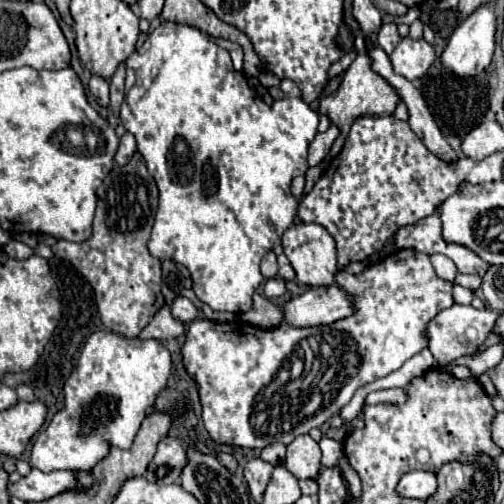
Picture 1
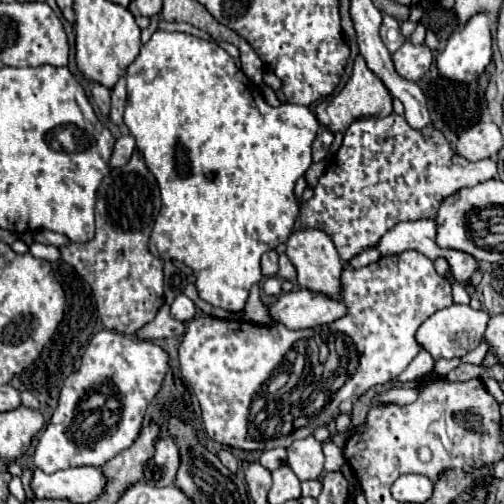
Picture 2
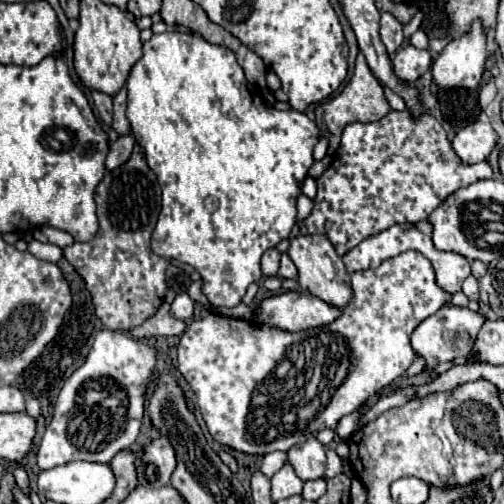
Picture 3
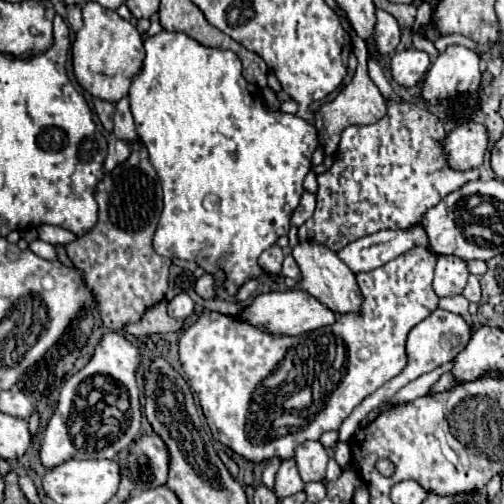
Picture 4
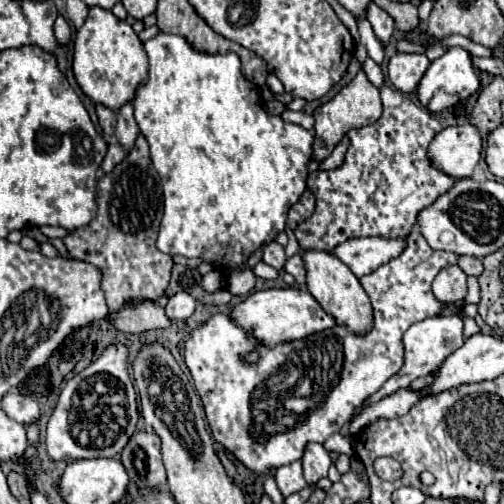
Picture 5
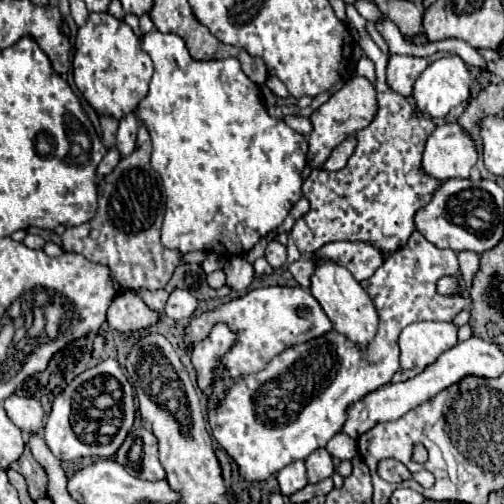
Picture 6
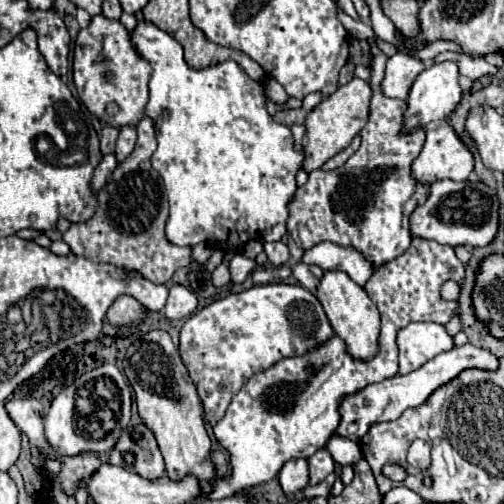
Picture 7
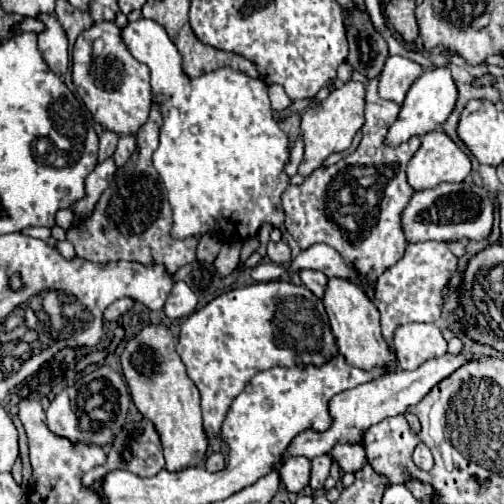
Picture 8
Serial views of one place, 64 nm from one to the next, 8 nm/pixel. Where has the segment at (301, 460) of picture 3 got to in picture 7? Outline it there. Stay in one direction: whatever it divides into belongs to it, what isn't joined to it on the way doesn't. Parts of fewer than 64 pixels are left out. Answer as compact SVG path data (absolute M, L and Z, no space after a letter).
M320 448L320 452L312 454L308 458L308 466L310 466L310 486L322 482L328 474L334 472L334 460L326 448Z

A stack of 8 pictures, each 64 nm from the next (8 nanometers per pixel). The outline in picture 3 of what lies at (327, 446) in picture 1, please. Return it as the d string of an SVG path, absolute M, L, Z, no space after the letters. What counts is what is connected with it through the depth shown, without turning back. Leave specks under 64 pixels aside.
M332 448L326 450L326 456L328 456L328 468L326 468L326 476L324 478L338 476L342 472L342 460L338 458L338 454Z

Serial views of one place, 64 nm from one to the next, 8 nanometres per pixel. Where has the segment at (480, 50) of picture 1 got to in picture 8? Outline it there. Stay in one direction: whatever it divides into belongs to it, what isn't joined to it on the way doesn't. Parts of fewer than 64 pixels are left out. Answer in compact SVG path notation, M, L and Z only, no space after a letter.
M438 66L434 70L426 70L406 92L406 98L400 106L400 114L394 120L392 128L388 128L388 136L384 138L384 144L400 146L402 142L410 140L412 136L424 136L424 134L432 132L436 126L440 126L448 120L450 112L454 110L456 96L458 96L458 90L454 86L448 66Z

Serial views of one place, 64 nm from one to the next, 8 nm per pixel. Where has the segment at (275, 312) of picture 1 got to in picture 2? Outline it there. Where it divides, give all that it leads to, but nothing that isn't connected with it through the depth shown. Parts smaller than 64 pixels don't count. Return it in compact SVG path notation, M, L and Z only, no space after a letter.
M254 284L252 290L250 290L250 296L248 296L248 304L246 304L246 320L248 322L254 322L254 324L272 324L274 320L270 318L266 306L260 302L258 298L258 286Z

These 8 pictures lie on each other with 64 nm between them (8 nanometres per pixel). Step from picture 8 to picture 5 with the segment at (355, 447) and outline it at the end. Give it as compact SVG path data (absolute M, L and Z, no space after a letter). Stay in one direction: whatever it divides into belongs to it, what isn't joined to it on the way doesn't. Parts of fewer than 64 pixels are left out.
M332 434L326 442L324 442L324 448L328 452L336 452L336 454L346 454L346 456L352 456L354 450L352 450L352 438L344 436L344 434Z

